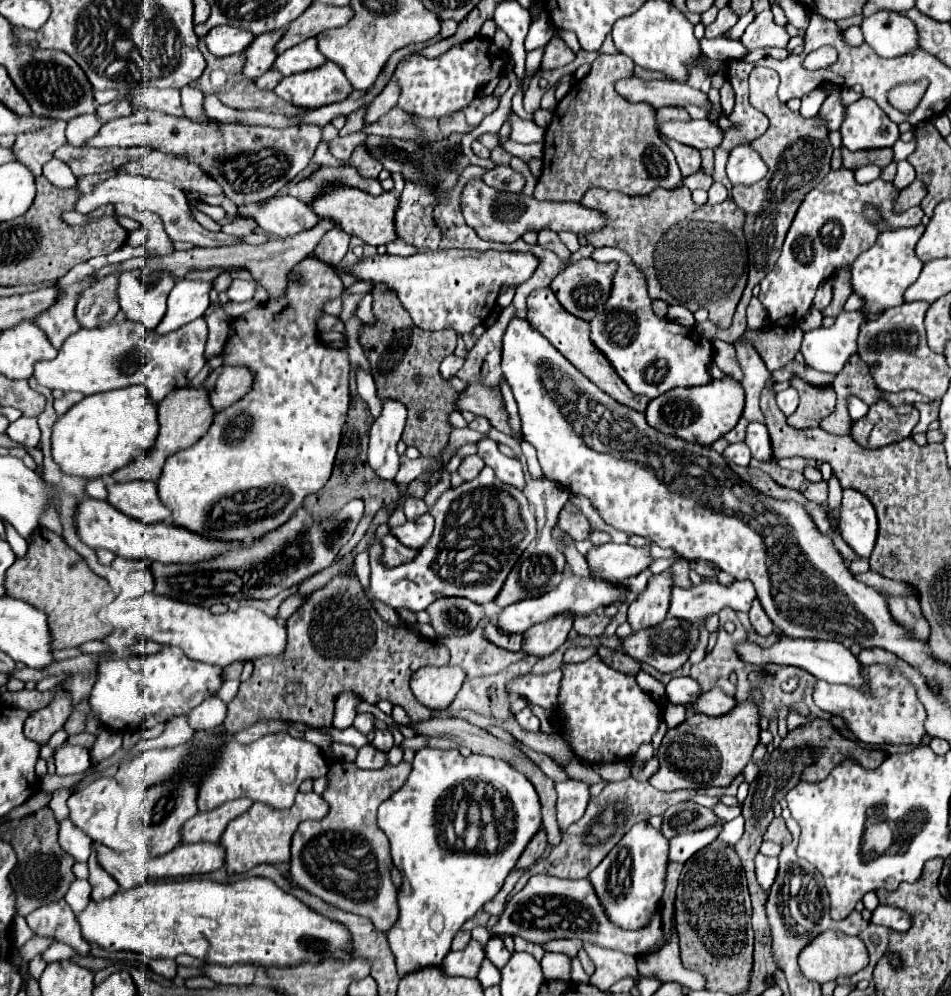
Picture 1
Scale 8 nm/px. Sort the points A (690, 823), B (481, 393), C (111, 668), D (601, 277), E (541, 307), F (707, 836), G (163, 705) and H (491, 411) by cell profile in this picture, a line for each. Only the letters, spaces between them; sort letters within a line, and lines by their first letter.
A
B H
C G
D
E
F

